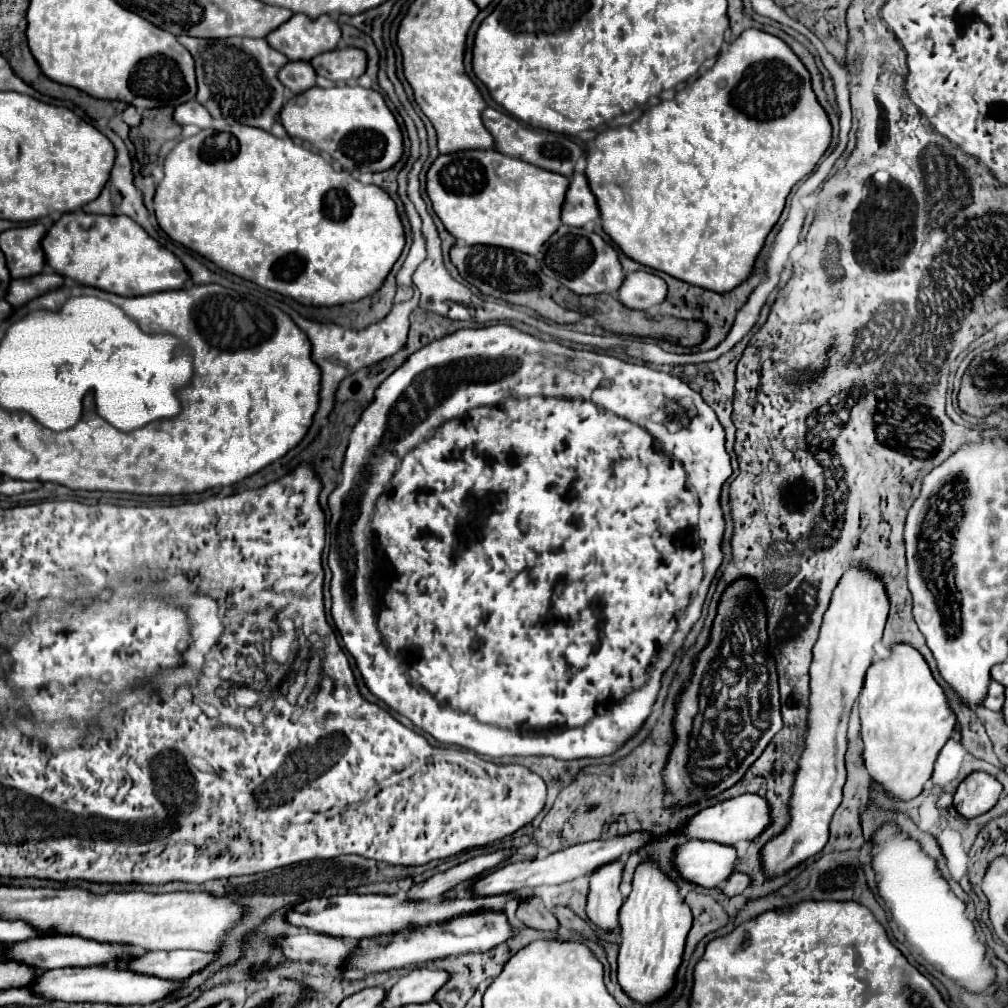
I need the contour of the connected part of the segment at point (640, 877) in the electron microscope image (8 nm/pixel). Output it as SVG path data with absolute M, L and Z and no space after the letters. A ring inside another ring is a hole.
M650 856L638 864L634 872L632 892L620 908L622 942L618 954L618 982L640 1004L650 1004L662 998L674 984L674 974L682 962L686 936L692 926L692 912L680 898L676 882L660 870Z

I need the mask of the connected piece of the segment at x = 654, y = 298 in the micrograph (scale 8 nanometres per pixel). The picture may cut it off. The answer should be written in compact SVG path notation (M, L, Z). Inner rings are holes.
M650 272L626 274L618 290L618 300L632 310L650 310L662 304L662 298L666 298L666 282Z

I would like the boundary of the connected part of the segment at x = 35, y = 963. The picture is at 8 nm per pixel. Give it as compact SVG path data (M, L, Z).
M44 936L44 938L28 938L22 942L10 942L4 946L4 960L22 962L32 966L34 970L50 970L50 968L64 968L64 966L100 966L108 962L118 962L132 958L126 946L108 946L86 938L62 938L62 936Z

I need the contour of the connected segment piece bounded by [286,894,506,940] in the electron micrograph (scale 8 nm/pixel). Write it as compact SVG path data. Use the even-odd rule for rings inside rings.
M344 894L330 898L314 898L308 904L298 904L286 910L286 922L296 928L314 930L318 934L328 934L336 938L374 938L378 934L396 934L398 930L406 930L406 926L426 926L426 922L442 922L442 918L452 918L454 914L464 914L478 908L504 910L506 896L490 896L490 898L462 898L462 900L444 900L444 902L412 902L400 900L392 896L380 894ZM306 906L312 906L304 912Z

